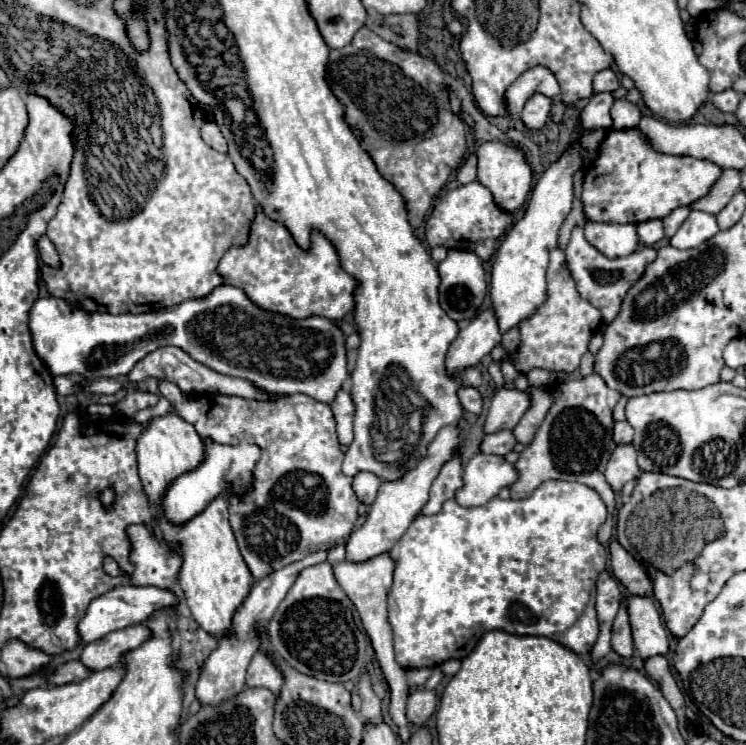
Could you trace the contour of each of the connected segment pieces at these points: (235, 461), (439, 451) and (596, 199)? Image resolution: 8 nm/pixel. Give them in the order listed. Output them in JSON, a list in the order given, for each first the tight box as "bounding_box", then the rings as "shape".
[{"bounding_box":[160,440,260,526],"shape":[[[204,440],[204,450],[206,450],[204,460],[194,470],[184,472],[178,478],[174,478],[160,498],[162,516],[166,518],[166,522],[170,522],[174,526],[182,526],[188,520],[192,520],[194,516],[198,516],[200,512],[204,512],[204,508],[216,496],[214,490],[222,490],[222,484],[233,484],[237,495],[252,488],[252,470],[260,460],[260,448],[256,444],[244,442],[238,446],[230,446],[230,444],[218,444],[214,440]]]},{"bounding_box":[346,424,466,562],"shape":[[[458,424],[458,426],[444,426],[436,434],[436,438],[428,444],[426,456],[420,458],[418,464],[412,470],[408,470],[398,480],[380,484],[378,496],[376,496],[374,504],[370,506],[366,524],[362,528],[354,530],[350,540],[348,540],[348,544],[346,544],[346,558],[350,562],[364,562],[364,560],[370,560],[370,558],[374,558],[378,554],[384,554],[402,538],[402,534],[406,532],[410,522],[420,514],[422,506],[428,502],[428,492],[430,492],[430,486],[432,486],[434,478],[440,474],[442,466],[448,460],[452,460],[454,452],[460,448],[464,438],[466,438],[466,430],[464,430],[462,424]]]},{"bounding_box":[584,128,722,224],"shape":[[[634,128],[608,130],[598,148],[596,160],[584,174],[584,214],[592,222],[620,224],[640,224],[652,218],[664,218],[674,208],[690,206],[694,200],[708,194],[720,174],[722,168],[708,160],[656,154]]]}]

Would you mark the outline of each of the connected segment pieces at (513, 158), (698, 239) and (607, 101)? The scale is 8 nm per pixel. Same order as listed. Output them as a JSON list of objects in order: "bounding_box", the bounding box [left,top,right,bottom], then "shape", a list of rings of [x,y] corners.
[{"bounding_box":[476,142,532,212],"shape":[[[484,142],[476,148],[476,158],[478,158],[478,180],[484,186],[488,186],[488,190],[494,196],[494,202],[506,212],[518,210],[532,188],[532,172],[524,152],[506,146],[502,142]]]},{"bounding_box":[670,210,720,250],"shape":[[[692,210],[688,214],[688,218],[684,220],[684,224],[678,228],[678,232],[670,238],[670,244],[680,250],[698,248],[702,242],[712,238],[718,230],[720,228],[718,228],[716,218],[712,214]]]},{"bounding_box":[580,92,614,130],"shape":[[[608,92],[594,94],[588,102],[588,106],[580,114],[584,130],[592,130],[592,128],[608,130],[608,128],[612,128],[612,118],[610,118],[612,102],[614,102],[614,98]]]}]

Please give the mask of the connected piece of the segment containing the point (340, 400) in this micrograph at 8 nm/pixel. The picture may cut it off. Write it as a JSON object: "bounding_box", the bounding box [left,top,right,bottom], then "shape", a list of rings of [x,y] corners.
{"bounding_box":[330,390,354,444],"shape":[[[340,390],[336,394],[336,400],[330,404],[332,406],[332,412],[334,412],[334,418],[336,418],[336,432],[338,432],[338,440],[340,444],[350,444],[354,440],[354,434],[352,434],[352,420],[354,420],[354,402],[350,398],[348,392]]]}

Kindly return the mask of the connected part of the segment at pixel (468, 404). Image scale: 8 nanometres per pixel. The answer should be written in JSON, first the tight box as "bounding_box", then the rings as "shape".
{"bounding_box":[458,386,482,414],"shape":[[[460,386],[458,388],[458,398],[460,398],[460,404],[464,410],[472,412],[472,414],[480,414],[482,410],[482,396],[476,388],[470,388],[470,386]]]}

